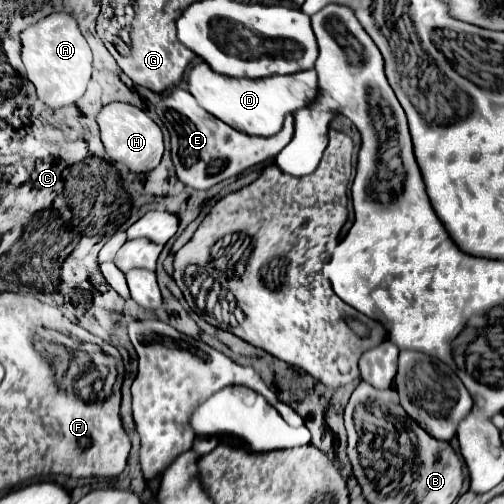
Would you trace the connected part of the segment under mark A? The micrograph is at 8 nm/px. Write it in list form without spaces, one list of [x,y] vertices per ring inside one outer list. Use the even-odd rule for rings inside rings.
[[[52,13],[24,29],[20,33],[20,39],[26,77],[30,83],[34,83],[38,99],[48,107],[66,107],[76,103],[84,95],[90,81],[92,53],[74,17],[70,17],[68,13]]]

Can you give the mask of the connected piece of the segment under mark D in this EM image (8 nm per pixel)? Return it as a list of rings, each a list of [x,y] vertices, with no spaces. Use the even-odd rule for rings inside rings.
[[[196,63],[188,77],[188,91],[196,97],[196,101],[214,117],[226,121],[232,129],[238,129],[246,135],[262,135],[270,137],[282,129],[282,121],[294,109],[308,105],[318,93],[318,76],[314,69],[306,69],[302,73],[290,75],[272,75],[262,79],[248,77],[230,77],[224,73],[216,73],[208,63]]]

